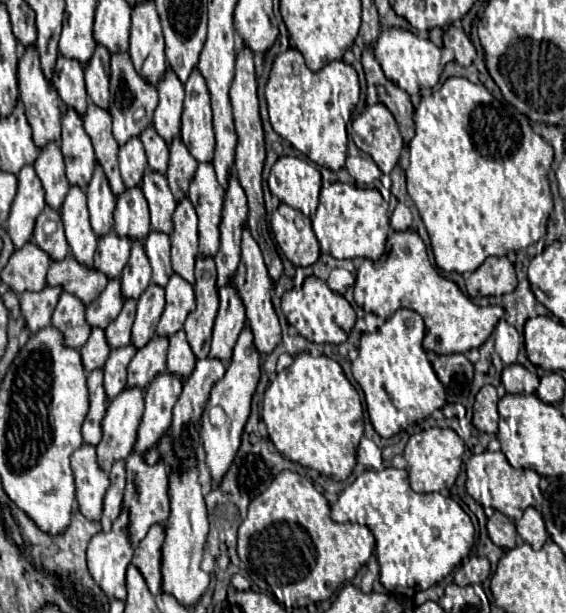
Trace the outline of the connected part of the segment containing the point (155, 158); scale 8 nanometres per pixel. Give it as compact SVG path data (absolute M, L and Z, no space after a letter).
M152 125L140 133L140 141L146 149L148 167L164 173L164 169L168 169L168 145L166 145L166 141L156 133L156 129Z

